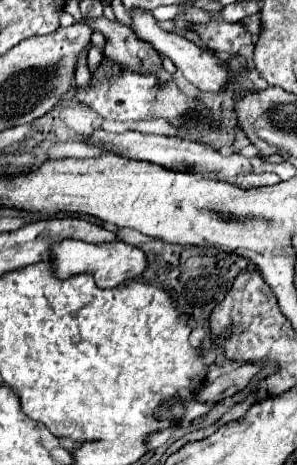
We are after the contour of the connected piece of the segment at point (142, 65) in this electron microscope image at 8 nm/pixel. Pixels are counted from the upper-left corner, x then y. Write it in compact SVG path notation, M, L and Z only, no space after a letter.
M83 17L81 23L105 35L105 57L117 63L119 69L135 71L141 75L159 75L163 71L159 53L149 43L141 43L141 39L135 37L131 27L117 21L113 23L107 17Z

